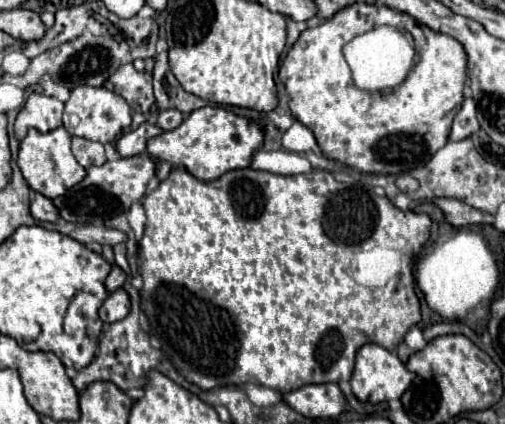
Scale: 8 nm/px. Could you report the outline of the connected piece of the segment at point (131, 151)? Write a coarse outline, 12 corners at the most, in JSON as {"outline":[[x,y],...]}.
{"outline":[[153,123],[125,133],[115,149],[119,157],[145,153],[147,139],[163,131]]}

